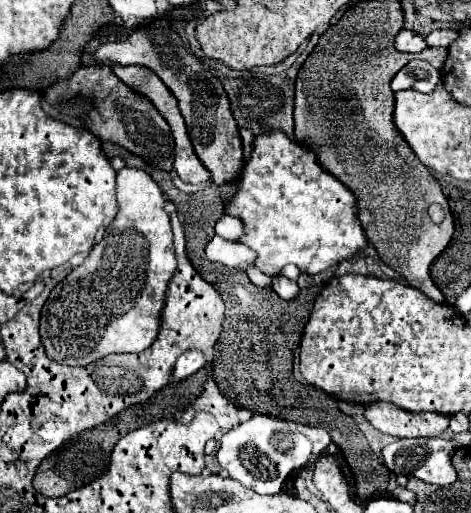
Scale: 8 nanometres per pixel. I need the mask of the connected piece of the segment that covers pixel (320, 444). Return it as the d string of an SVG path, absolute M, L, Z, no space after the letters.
M299 424L297 430L311 440L311 444L313 444L313 454L311 454L313 460L317 460L325 452L325 448L331 444L331 436L323 428L313 428L313 426Z

